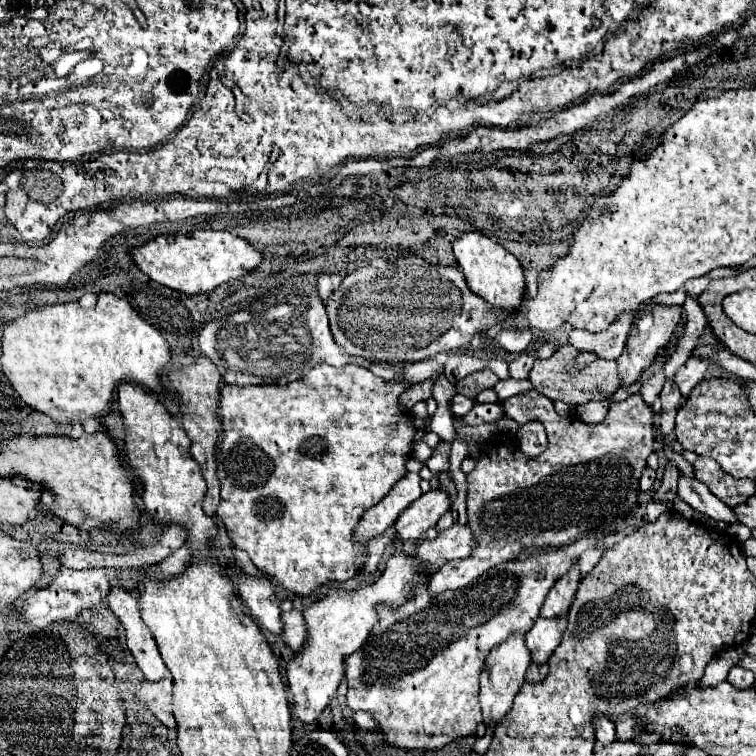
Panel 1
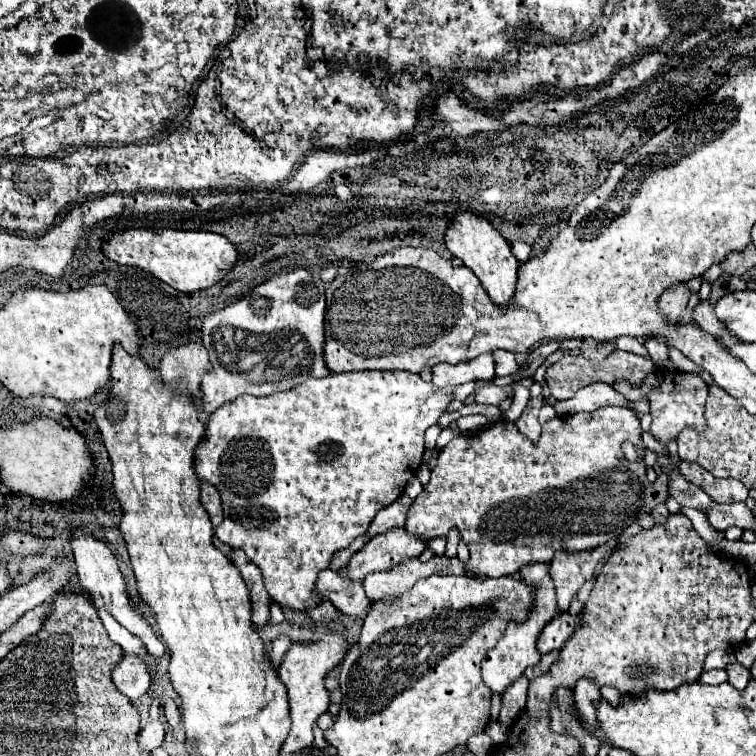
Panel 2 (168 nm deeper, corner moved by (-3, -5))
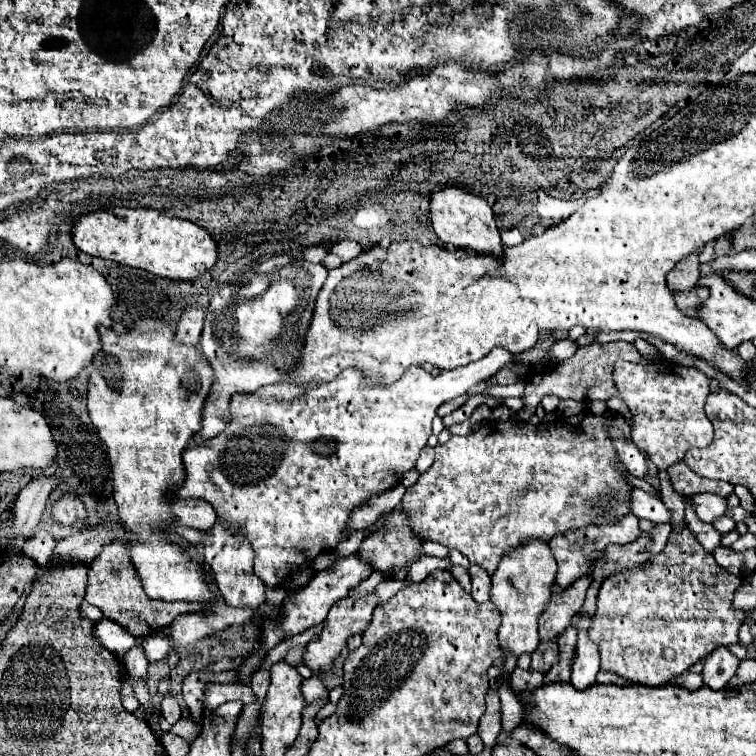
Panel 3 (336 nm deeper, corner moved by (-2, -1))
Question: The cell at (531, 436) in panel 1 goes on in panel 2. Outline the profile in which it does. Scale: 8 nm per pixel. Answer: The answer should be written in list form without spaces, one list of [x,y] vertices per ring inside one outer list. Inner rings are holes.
[[[534,381],[534,385],[530,387],[530,401],[526,405],[526,409],[522,411],[520,419],[516,421],[518,429],[522,435],[526,435],[532,443],[536,443],[540,439],[540,423],[538,423],[538,411],[544,403],[542,399],[542,385],[538,381]]]

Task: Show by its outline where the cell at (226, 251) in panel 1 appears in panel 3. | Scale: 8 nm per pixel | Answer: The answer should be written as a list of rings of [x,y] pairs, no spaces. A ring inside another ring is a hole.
[[[123,209],[95,211],[79,217],[73,225],[73,241],[87,255],[139,267],[159,277],[191,281],[211,271],[219,259],[213,235],[185,219],[167,217],[155,209]]]

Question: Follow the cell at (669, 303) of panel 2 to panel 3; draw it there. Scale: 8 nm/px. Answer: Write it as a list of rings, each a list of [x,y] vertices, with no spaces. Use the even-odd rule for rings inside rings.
[[[689,255],[687,259],[679,261],[673,267],[671,275],[667,275],[667,285],[669,285],[673,295],[693,289],[697,285],[697,281],[699,281],[699,259],[697,259],[697,255]]]

